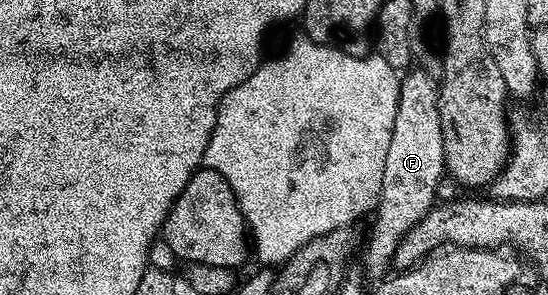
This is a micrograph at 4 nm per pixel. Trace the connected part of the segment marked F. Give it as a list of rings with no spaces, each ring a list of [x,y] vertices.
[[[409,70],[401,76],[399,106],[395,114],[395,126],[391,130],[391,146],[387,146],[387,163],[383,166],[383,190],[372,217],[373,229],[365,244],[365,268],[371,275],[381,278],[390,271],[393,255],[410,230],[438,203],[437,188],[446,179],[445,155],[443,154],[443,130],[437,101],[438,81],[424,70]]]

